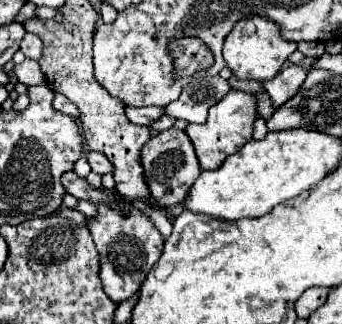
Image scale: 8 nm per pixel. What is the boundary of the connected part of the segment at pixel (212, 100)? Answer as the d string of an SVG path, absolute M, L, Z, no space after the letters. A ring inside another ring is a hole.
M219 75L197 77L187 87L183 87L179 99L169 103L165 109L167 115L173 119L185 119L189 123L205 123L209 107L221 101L229 91L231 91L229 83Z

